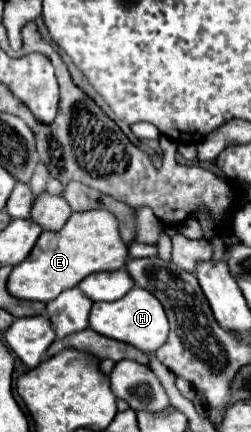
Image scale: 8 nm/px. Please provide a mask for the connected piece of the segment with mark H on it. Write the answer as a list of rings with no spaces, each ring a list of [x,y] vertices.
[[[134,286],[116,302],[94,302],[90,310],[90,328],[102,336],[112,336],[114,340],[134,344],[136,348],[154,356],[156,348],[160,348],[168,336],[168,318],[162,304],[150,292]]]

